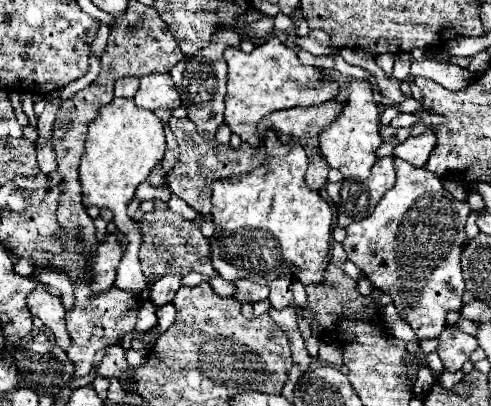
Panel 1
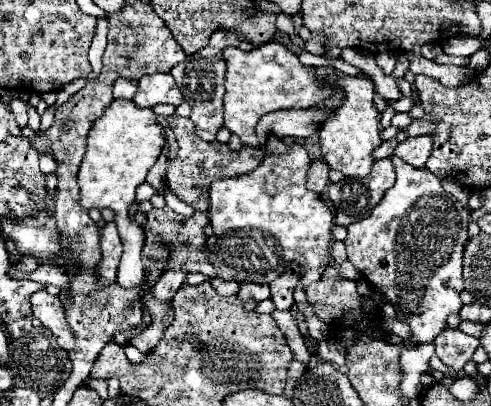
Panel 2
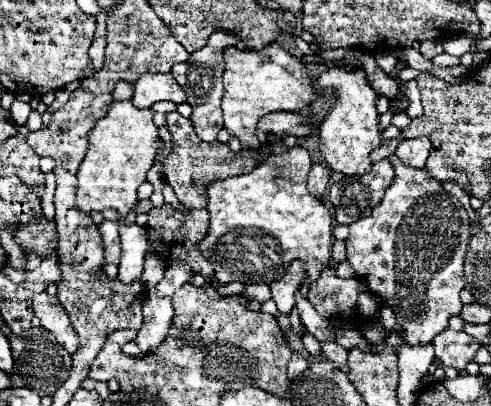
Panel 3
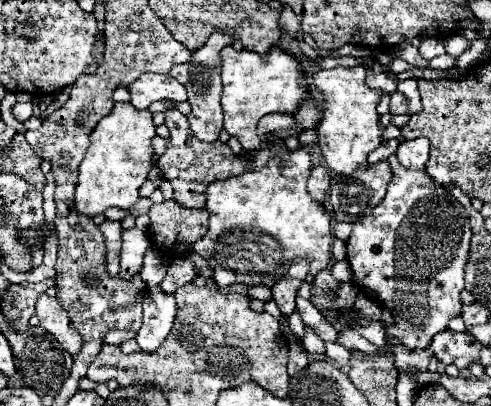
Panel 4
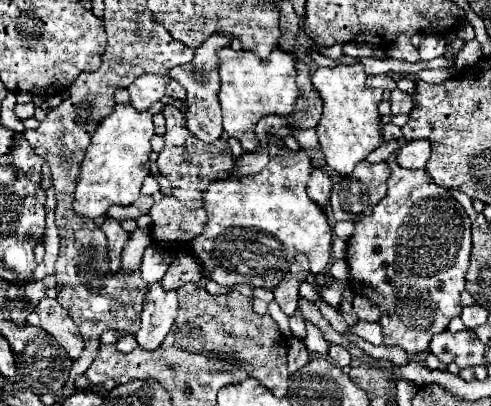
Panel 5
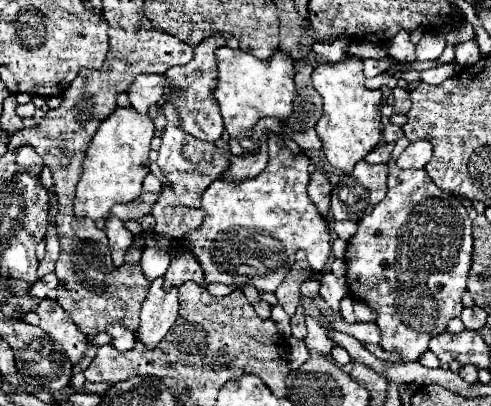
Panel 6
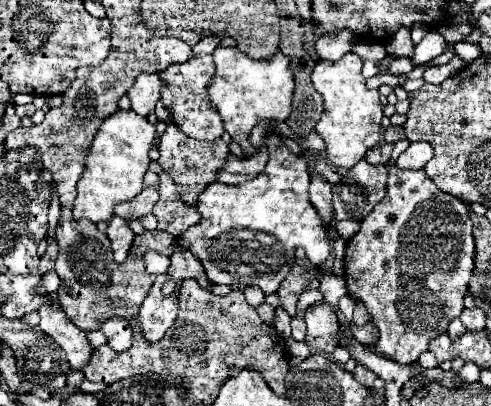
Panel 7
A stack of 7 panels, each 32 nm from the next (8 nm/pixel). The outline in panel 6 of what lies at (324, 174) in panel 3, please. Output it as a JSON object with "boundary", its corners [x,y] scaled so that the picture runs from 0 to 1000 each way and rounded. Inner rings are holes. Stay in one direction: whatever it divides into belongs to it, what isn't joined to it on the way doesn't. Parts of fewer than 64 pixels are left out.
{"boundary":[[[640,424],[631,433],[631,453],[627,453],[627,483],[631,493],[644,502],[648,522],[668,537],[672,527],[672,483],[676,483],[676,453],[668,448],[668,438],[656,424]]]}

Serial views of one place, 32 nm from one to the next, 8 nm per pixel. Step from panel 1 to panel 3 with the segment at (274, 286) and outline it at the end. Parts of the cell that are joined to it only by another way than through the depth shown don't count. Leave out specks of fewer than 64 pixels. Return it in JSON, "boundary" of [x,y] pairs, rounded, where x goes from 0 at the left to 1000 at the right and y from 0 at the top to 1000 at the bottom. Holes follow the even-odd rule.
{"boundary":[[[611,645],[599,660],[591,660],[570,690],[550,700],[554,739],[562,744],[562,754],[566,754],[566,764],[574,773],[591,773],[595,768],[599,724],[611,709],[611,700],[619,695],[619,685],[623,685],[623,655],[619,655],[619,645]]]}

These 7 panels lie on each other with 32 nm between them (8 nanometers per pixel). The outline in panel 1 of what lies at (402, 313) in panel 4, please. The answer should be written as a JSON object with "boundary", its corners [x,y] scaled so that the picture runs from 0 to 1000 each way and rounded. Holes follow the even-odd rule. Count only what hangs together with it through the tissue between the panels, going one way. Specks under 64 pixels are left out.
{"boundary":[[[802,389],[802,409],[802,463],[782,478],[782,488],[770,498],[770,507],[749,537],[721,547],[705,562],[709,581],[701,591],[701,616],[709,626],[709,640],[741,670],[758,704],[798,729],[815,783],[839,803],[851,842],[859,842],[896,828],[896,818],[908,808],[908,773],[933,768],[941,759],[945,685],[937,660],[937,626],[949,596],[945,562],[957,527],[957,507],[953,498],[933,498],[929,488],[921,488],[896,453],[896,438],[876,419],[843,414],[839,404],[815,389]]]}

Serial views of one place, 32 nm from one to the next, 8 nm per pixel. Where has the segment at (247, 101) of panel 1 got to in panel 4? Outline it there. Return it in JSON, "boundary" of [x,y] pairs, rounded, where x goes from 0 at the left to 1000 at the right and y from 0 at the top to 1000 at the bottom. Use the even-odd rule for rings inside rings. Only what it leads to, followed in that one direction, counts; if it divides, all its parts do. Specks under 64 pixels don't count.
{"boundary":[[[460,113],[452,128],[452,276],[456,276],[456,320],[485,340],[493,365],[517,374],[530,365],[521,350],[521,305],[534,286],[566,276],[566,281],[595,281],[607,266],[607,251],[619,246],[619,222],[607,207],[607,148],[566,113],[546,128],[546,138],[525,138],[521,128],[505,123],[477,123]]]}

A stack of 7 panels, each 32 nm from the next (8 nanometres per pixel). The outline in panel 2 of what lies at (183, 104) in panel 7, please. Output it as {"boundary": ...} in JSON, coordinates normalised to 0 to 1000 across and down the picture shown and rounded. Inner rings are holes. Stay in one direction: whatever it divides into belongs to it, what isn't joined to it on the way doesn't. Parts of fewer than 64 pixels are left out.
{"boundary":[[[436,79],[420,118],[391,133],[383,153],[358,158],[346,177],[358,207],[375,217],[375,241],[391,261],[387,296],[399,310],[399,330],[420,350],[440,345],[440,330],[452,315],[452,236],[456,236],[456,177],[460,177],[452,123],[464,113],[485,113],[485,108],[489,108],[489,94],[477,79]]]}

